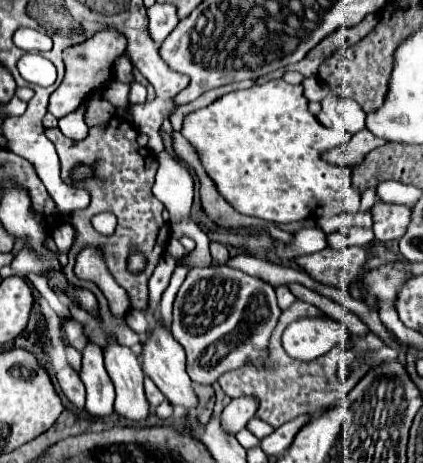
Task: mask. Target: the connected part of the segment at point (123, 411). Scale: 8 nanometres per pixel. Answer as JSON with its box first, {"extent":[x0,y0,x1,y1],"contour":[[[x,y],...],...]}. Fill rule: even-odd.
{"extent":[104,341,150,421],"contour":[[[110,341],[104,349],[104,365],[116,391],[114,413],[128,421],[146,421],[150,417],[150,403],[144,395],[144,373],[136,353]]]}

